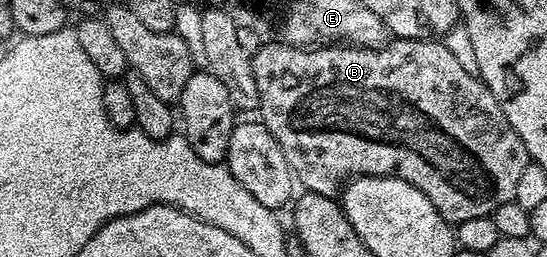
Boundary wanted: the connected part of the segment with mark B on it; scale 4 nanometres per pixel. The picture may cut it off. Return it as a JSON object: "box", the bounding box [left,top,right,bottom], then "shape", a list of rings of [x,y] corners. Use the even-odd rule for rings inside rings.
{"box":[251,37,530,225],"shape":[[[396,37],[391,41],[385,42],[377,48],[349,47],[347,45],[295,47],[283,41],[277,41],[277,43],[264,41],[258,51],[251,54],[254,82],[258,85],[258,97],[260,98],[259,118],[266,125],[266,129],[270,129],[270,133],[274,133],[278,145],[282,145],[282,153],[286,153],[286,161],[290,165],[293,176],[299,182],[301,179],[308,186],[305,188],[313,195],[336,197],[341,194],[342,184],[349,177],[395,175],[397,179],[404,179],[410,185],[414,185],[414,189],[426,193],[426,197],[430,197],[430,205],[434,205],[434,209],[438,209],[440,216],[449,225],[459,225],[462,221],[472,220],[473,217],[491,216],[492,212],[498,209],[498,205],[513,202],[516,198],[522,169],[526,169],[530,160],[522,137],[518,137],[518,133],[514,133],[514,129],[510,125],[506,113],[498,105],[494,93],[490,93],[490,89],[479,74],[462,69],[462,64],[454,58],[454,53],[450,53],[450,49],[446,49],[444,42],[437,41],[432,37],[426,39]]]}

